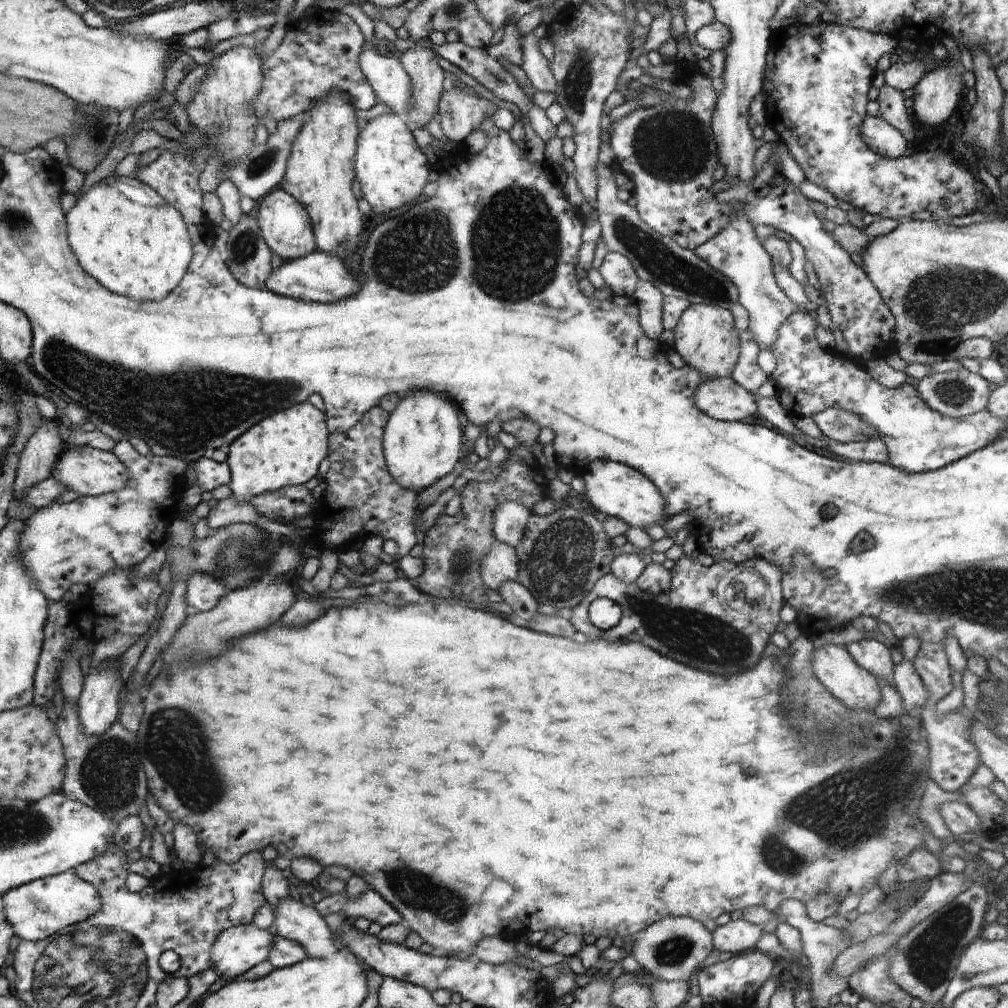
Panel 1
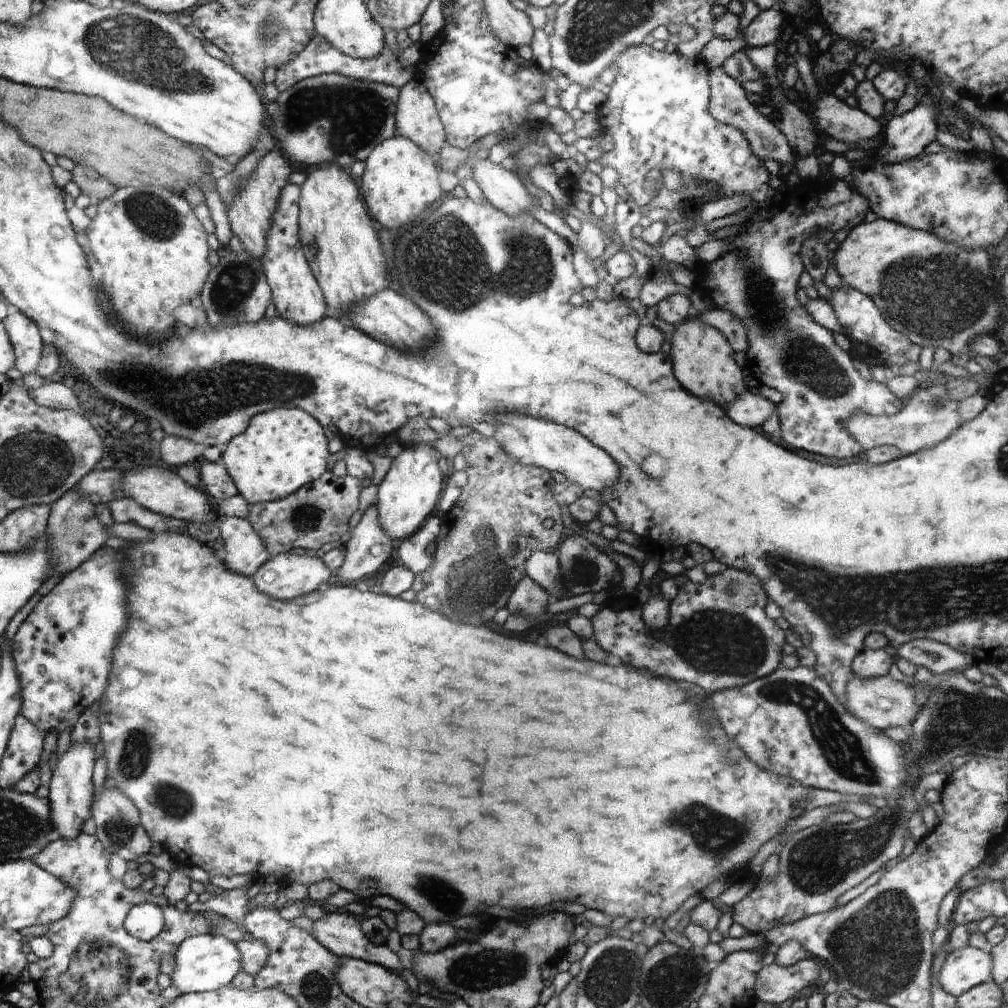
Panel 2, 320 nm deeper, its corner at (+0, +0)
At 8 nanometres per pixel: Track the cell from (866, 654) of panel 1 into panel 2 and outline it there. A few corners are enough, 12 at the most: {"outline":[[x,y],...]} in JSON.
{"outline":[[862,648],[851,662],[865,679],[889,674],[892,657],[885,649]]}

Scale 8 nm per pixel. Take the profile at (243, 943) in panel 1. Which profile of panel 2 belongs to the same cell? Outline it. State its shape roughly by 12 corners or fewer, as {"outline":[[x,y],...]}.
{"outline":[[206,933],[180,943],[172,986],[228,987],[242,968],[230,939]]}

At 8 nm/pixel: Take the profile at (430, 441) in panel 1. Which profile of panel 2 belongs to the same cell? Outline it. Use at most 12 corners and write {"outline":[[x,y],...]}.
{"outline":[[434,446],[394,458],[377,486],[377,519],[392,541],[437,507],[444,478]]}

